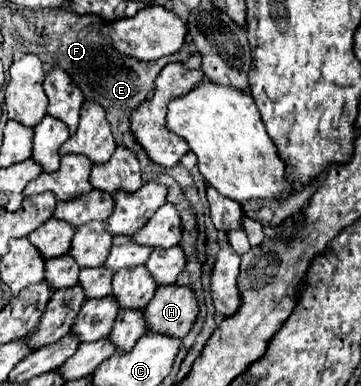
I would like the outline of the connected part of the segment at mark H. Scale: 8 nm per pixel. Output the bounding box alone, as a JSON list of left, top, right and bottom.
[145,286,199,338]

